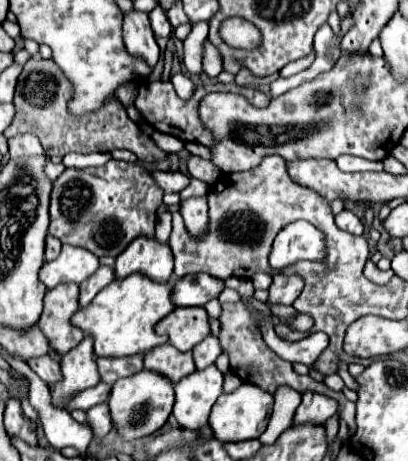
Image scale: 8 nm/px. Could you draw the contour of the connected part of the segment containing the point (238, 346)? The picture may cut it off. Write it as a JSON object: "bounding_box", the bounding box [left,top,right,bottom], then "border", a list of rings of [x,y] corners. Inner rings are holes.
{"bounding_box":[219,301,355,431],"border":[[[239,301],[239,303],[223,303],[223,313],[219,317],[221,321],[221,335],[219,335],[219,343],[223,347],[223,351],[229,355],[229,363],[231,363],[231,371],[241,379],[241,381],[249,381],[269,393],[275,393],[277,387],[289,385],[299,393],[305,391],[313,391],[313,393],[321,393],[327,395],[331,399],[335,399],[339,403],[339,419],[343,419],[349,429],[353,431],[355,427],[355,403],[351,403],[343,393],[335,393],[331,389],[327,389],[323,383],[313,381],[309,375],[297,375],[293,371],[293,365],[289,361],[283,361],[281,357],[273,355],[273,351],[269,351],[269,347],[265,345],[265,341],[261,339],[261,333],[255,329],[255,323],[247,311],[247,307]]]}

